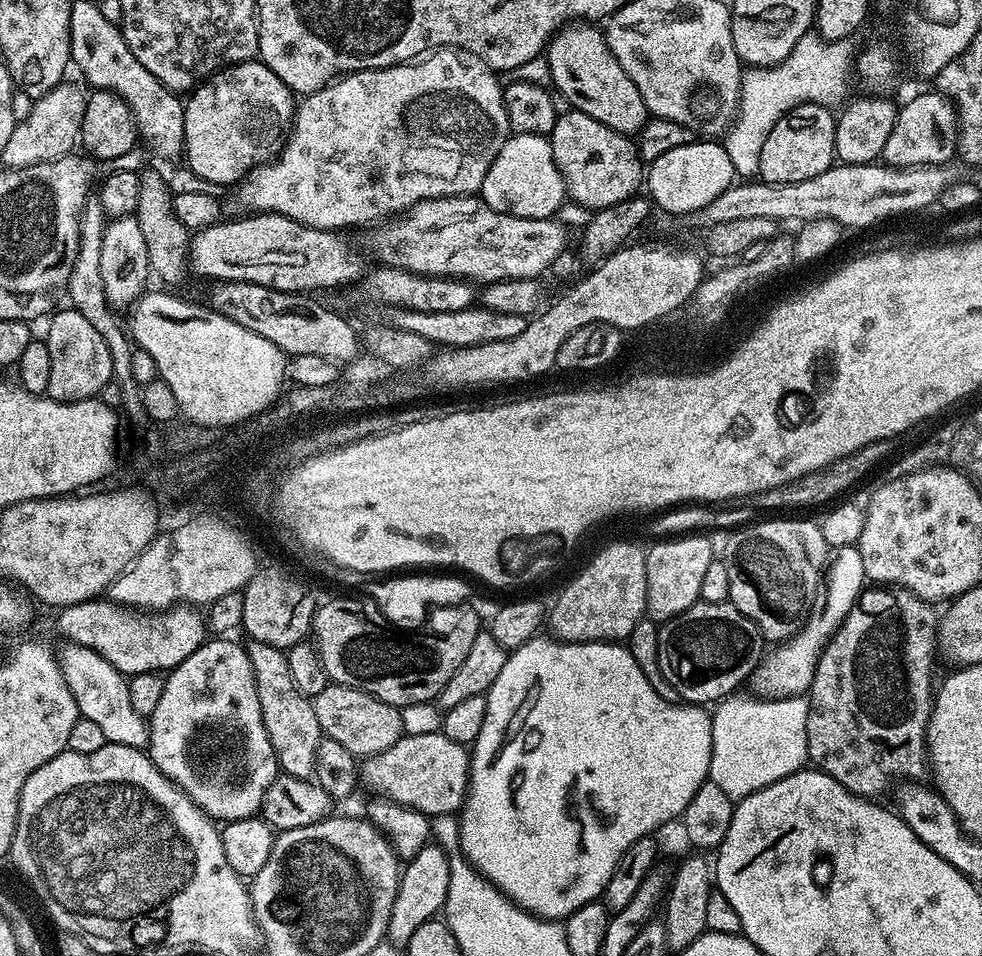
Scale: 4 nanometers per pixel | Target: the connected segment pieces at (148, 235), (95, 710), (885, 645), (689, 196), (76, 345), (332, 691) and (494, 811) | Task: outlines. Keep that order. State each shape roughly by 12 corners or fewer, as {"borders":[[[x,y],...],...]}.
{"borders":[[[139,173],[134,213],[148,267],[161,285],[189,275],[190,230],[172,209],[173,189]],[[88,647],[59,649],[81,717],[139,749],[147,721],[124,674]],[[860,593],[806,693],[853,790],[929,771],[938,612]],[[700,138],[651,161],[646,189],[677,218],[710,206],[736,171]],[[71,306],[47,321],[50,386],[62,402],[113,379],[101,334]],[[345,684],[310,701],[321,733],[357,758],[390,750],[399,708]],[[623,643],[508,652],[460,850],[563,922],[712,728]]]}

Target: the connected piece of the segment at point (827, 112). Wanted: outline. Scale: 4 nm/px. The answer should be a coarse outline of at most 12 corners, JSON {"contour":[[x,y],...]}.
{"contour":[[827,104],[794,106],[762,145],[759,179],[806,182],[837,159]]}

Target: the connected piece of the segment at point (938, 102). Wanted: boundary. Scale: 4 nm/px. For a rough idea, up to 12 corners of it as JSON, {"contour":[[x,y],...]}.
{"contour":[[939,90],[899,105],[883,163],[946,164],[956,105]]}

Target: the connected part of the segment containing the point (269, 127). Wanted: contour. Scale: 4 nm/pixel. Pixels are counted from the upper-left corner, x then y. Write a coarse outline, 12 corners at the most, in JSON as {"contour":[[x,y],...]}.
{"contour":[[259,59],[184,104],[188,168],[243,181],[281,147],[294,94]]}

